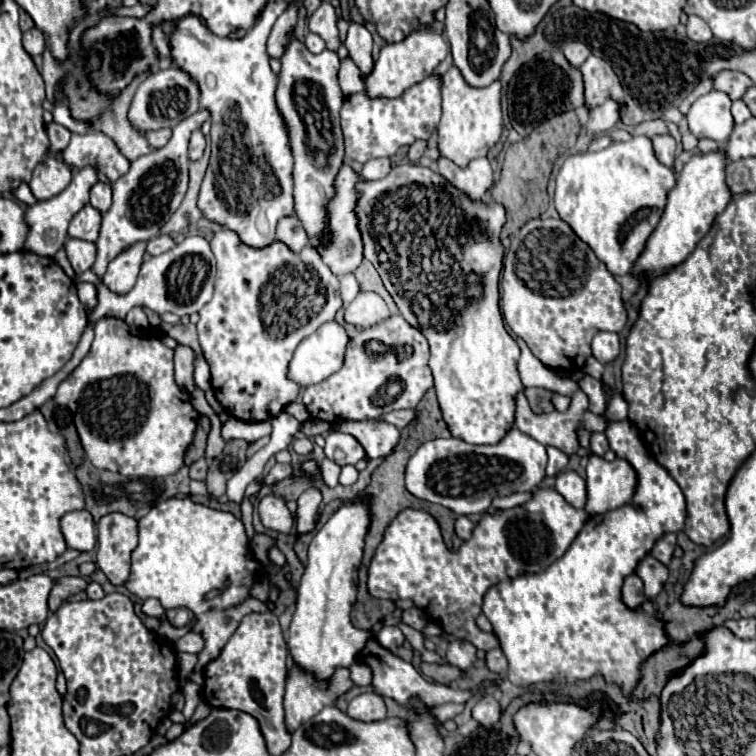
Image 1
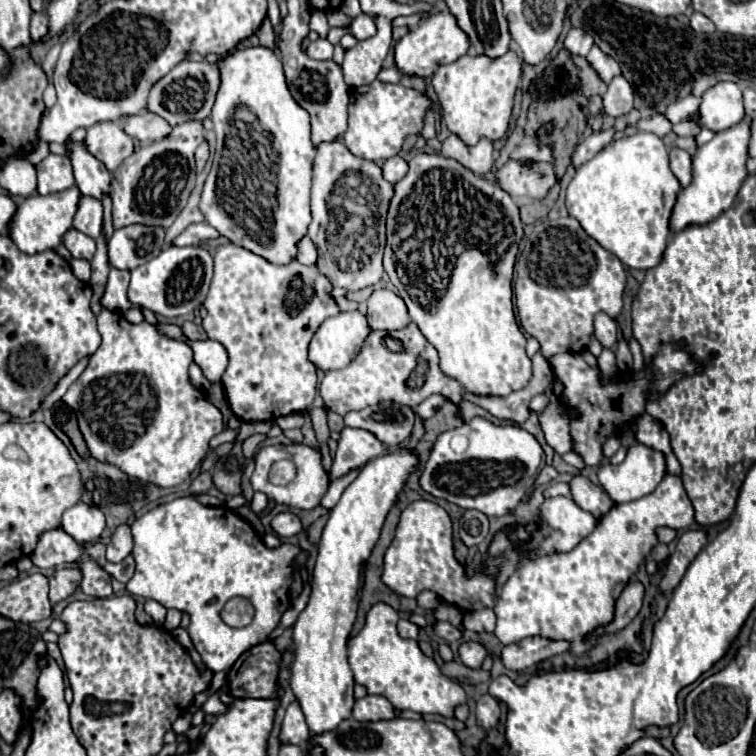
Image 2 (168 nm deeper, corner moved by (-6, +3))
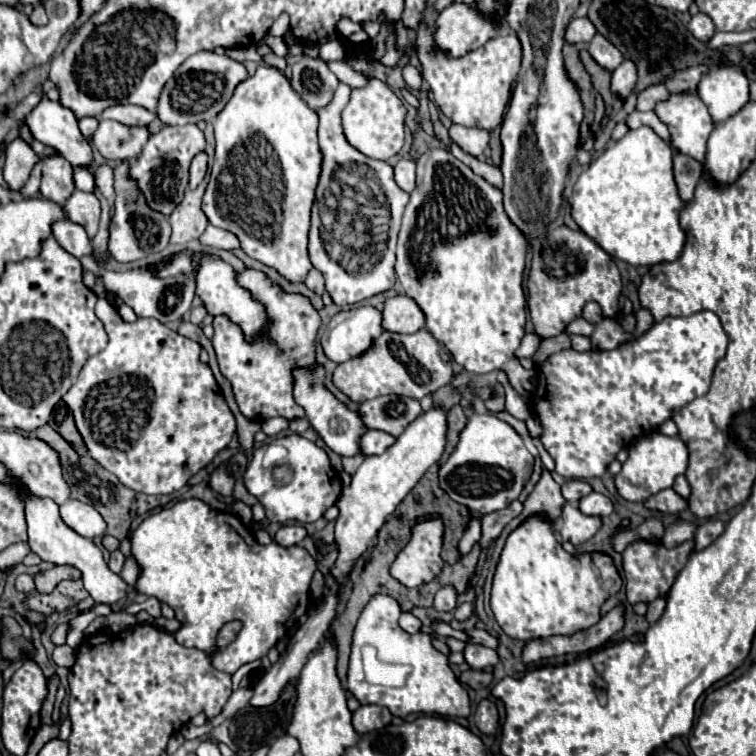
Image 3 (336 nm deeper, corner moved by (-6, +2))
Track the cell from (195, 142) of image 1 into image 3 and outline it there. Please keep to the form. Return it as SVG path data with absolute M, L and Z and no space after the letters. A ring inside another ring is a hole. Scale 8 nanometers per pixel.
M199 153L193 157L191 167L189 167L189 189L195 189L207 173L207 155Z

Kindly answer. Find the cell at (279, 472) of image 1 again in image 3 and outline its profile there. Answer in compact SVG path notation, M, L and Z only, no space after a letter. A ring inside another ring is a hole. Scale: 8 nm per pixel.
M293 433L293 435L277 439L277 443L281 443L283 447L289 449L287 465L293 471L291 481L287 485L277 485L275 477L269 471L265 471L261 465L263 449L255 449L253 459L251 459L251 463L243 475L243 485L265 507L269 521L287 523L291 519L291 521L299 521L299 523L315 523L317 519L323 517L323 513L331 505L337 503L337 499L341 495L341 477L331 467L327 453L321 447L317 447L313 441Z

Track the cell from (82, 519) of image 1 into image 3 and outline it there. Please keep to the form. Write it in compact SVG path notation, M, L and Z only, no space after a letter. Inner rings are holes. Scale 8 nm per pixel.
M71 499L61 505L61 519L65 521L65 525L69 525L73 531L87 539L103 535L107 527L103 517L91 505Z

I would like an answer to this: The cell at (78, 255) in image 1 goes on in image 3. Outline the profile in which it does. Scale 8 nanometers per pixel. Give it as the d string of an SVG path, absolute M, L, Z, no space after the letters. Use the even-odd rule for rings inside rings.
M67 217L61 221L55 221L51 225L51 233L57 239L57 243L75 257L83 257L83 255L93 253L93 247L91 247L91 241L89 241L85 229L77 223L69 221Z

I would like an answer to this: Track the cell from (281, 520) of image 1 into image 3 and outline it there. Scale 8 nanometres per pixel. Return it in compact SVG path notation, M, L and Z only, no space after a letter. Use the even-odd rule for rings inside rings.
M285 525L275 533L275 543L283 545L283 547L293 547L299 541L303 541L305 535L307 535L307 531L301 525Z

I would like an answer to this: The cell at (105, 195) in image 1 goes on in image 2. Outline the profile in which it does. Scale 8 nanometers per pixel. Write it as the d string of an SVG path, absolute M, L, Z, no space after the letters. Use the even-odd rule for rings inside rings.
M67 142L67 148L71 152L71 164L75 172L75 182L83 196L91 196L101 200L111 192L111 174L103 166L103 162L95 160L85 148L83 142Z

